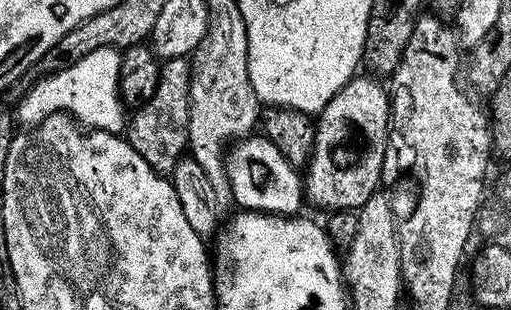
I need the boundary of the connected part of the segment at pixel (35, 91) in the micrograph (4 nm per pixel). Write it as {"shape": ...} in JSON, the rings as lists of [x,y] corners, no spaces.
{"shape":[[[111,46],[99,47],[65,70],[43,76],[30,85],[16,106],[16,120],[20,124],[22,121],[22,126],[32,127],[52,113],[67,113],[82,127],[120,134],[127,125],[127,109],[119,91],[120,78],[120,52]]]}

